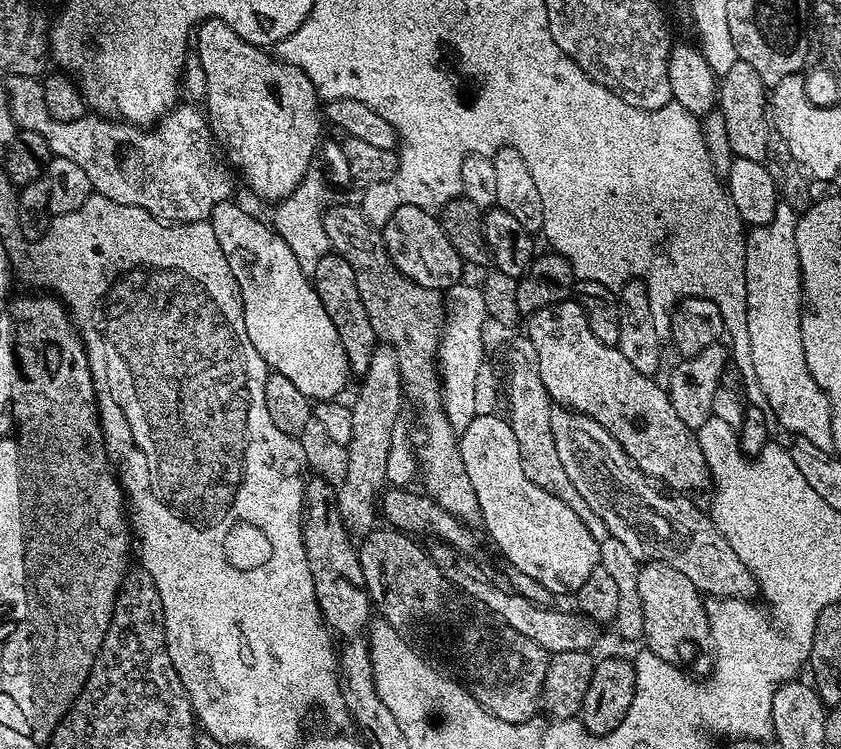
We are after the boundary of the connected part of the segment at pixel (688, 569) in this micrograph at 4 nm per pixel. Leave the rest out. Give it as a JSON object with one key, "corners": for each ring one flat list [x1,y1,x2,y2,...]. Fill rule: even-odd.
{"corners":[[560,406,553,411,552,429,554,442,558,446,558,458,562,458,564,476,569,481,579,481,580,452,592,451,597,462,605,464,604,481,600,484,601,498,612,499,614,503,620,504,624,496,628,496,630,503,640,503,640,512,644,515,644,529,639,532,636,528,628,528,622,532,625,544,636,550,648,547,648,560,661,560,674,566,674,570,682,570,682,574,686,574,686,578,694,582,701,594,712,598,747,601,753,599,752,595,757,595,758,585,752,577,752,572,742,562,742,558,734,554,730,542,726,542,724,535,716,529,711,515,705,509,703,512,692,501,695,499,684,494,669,494,657,487,632,463,620,443,601,424,594,422,594,418]]}

